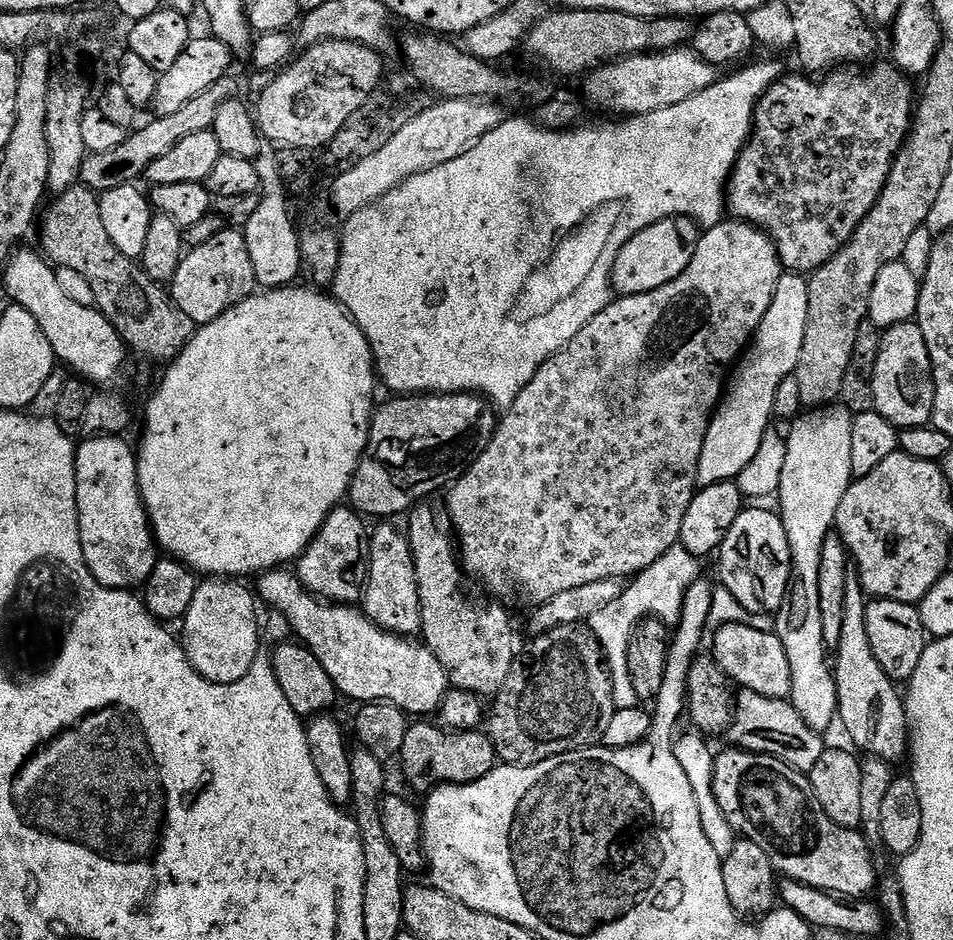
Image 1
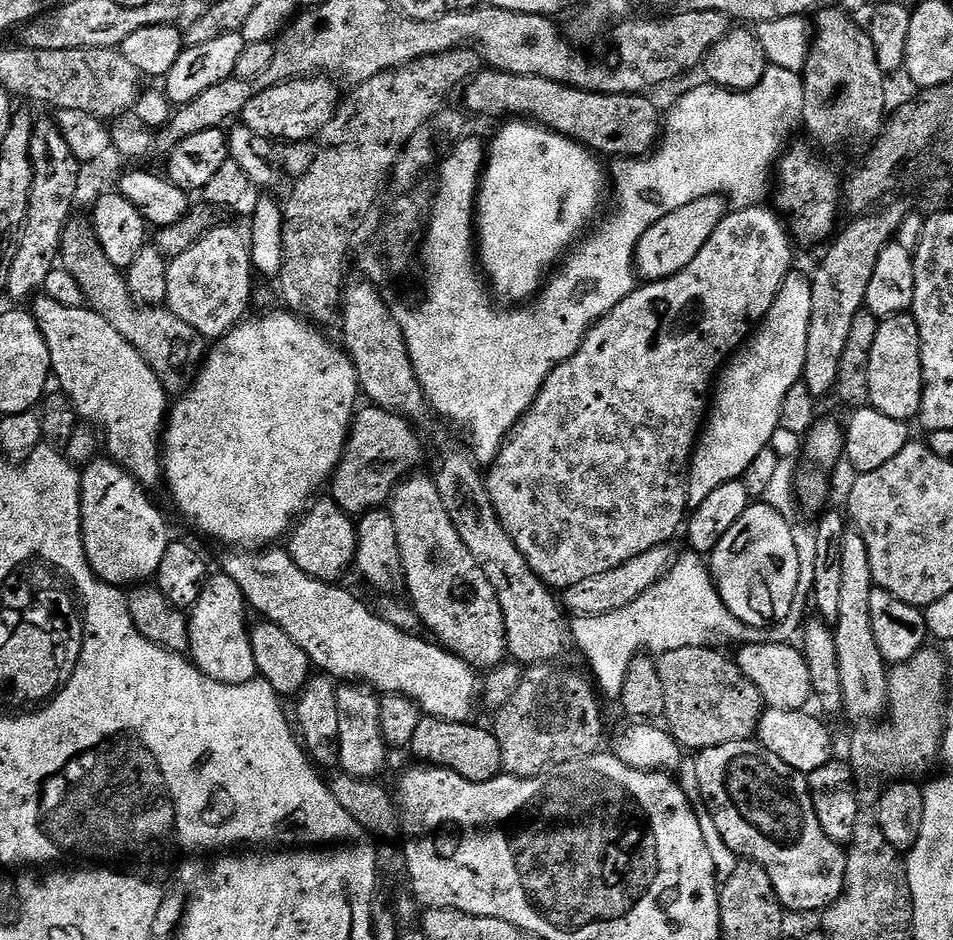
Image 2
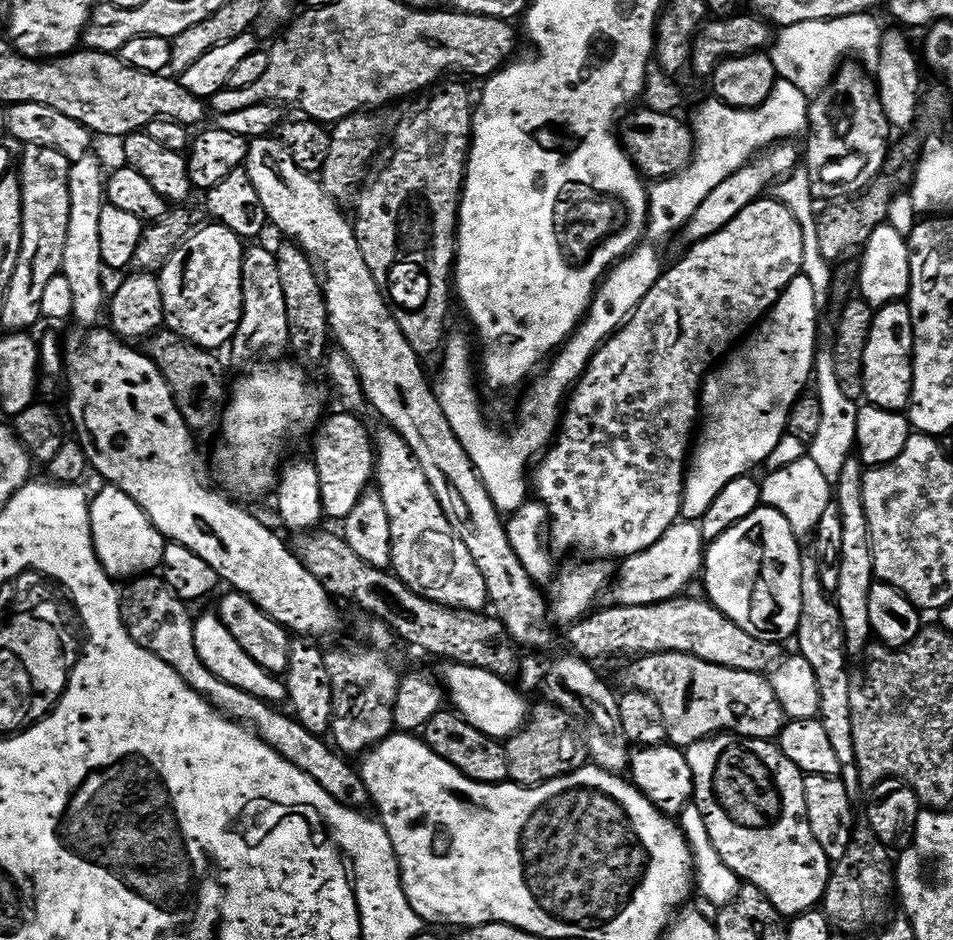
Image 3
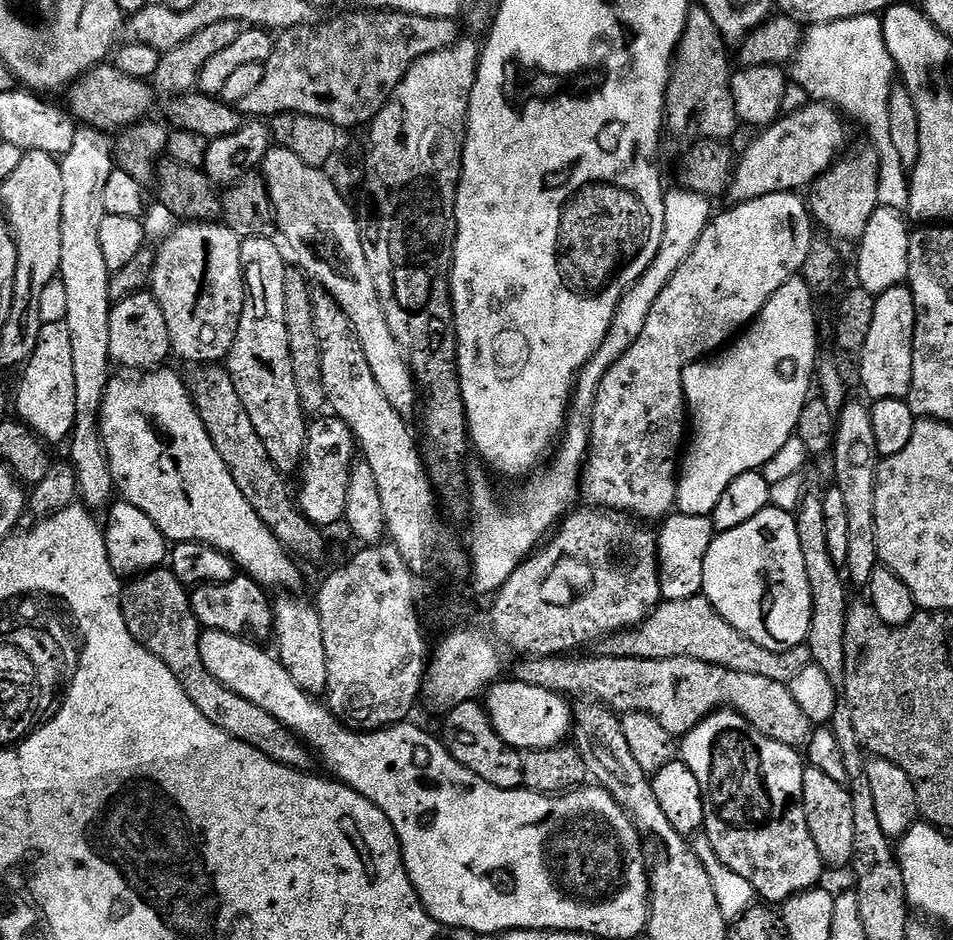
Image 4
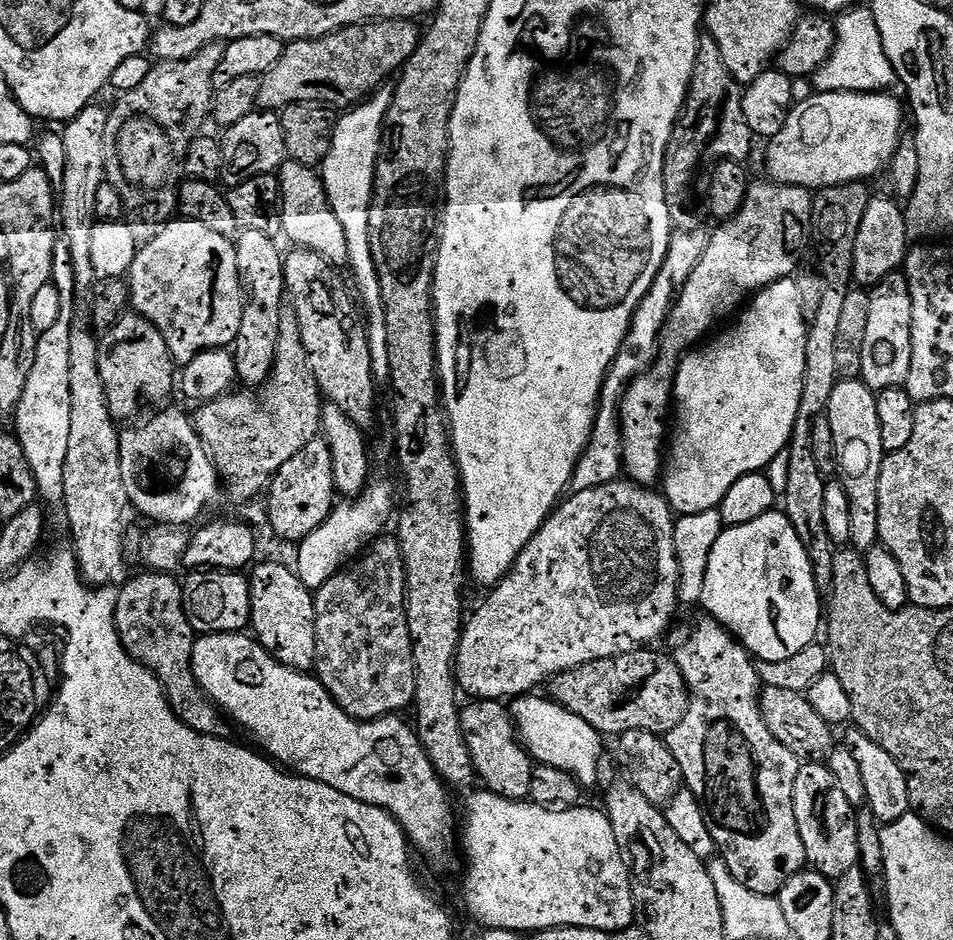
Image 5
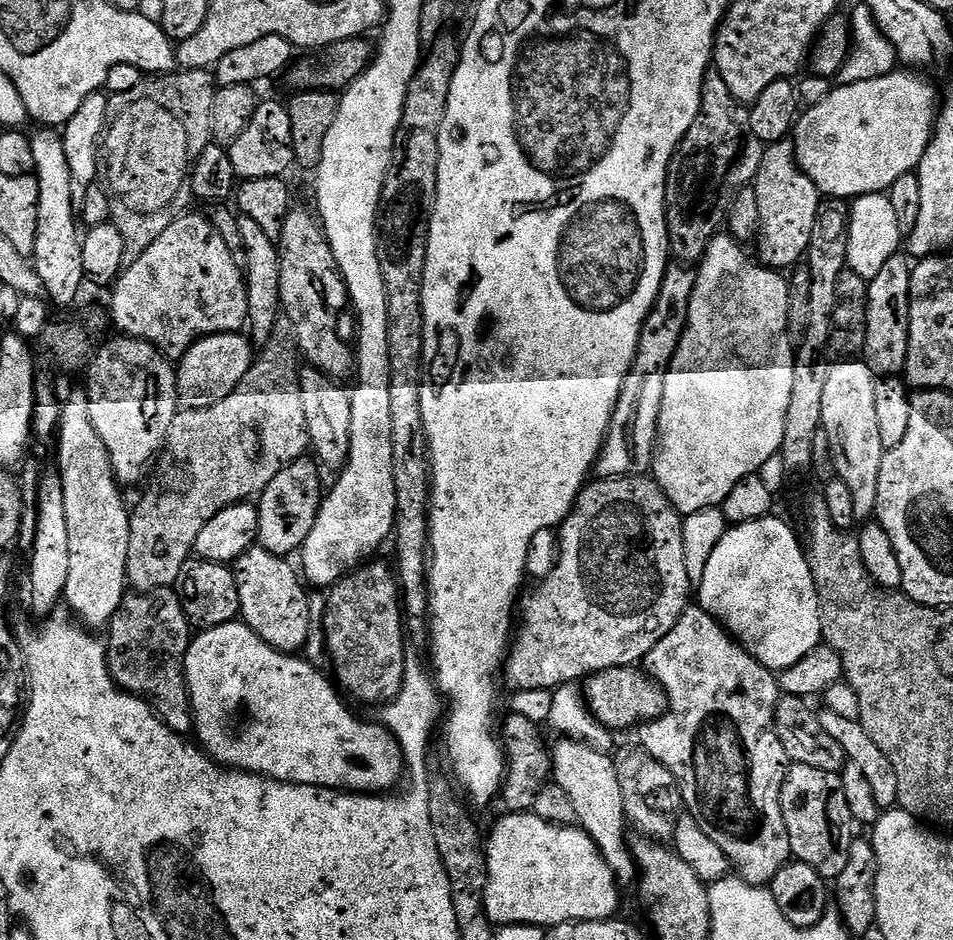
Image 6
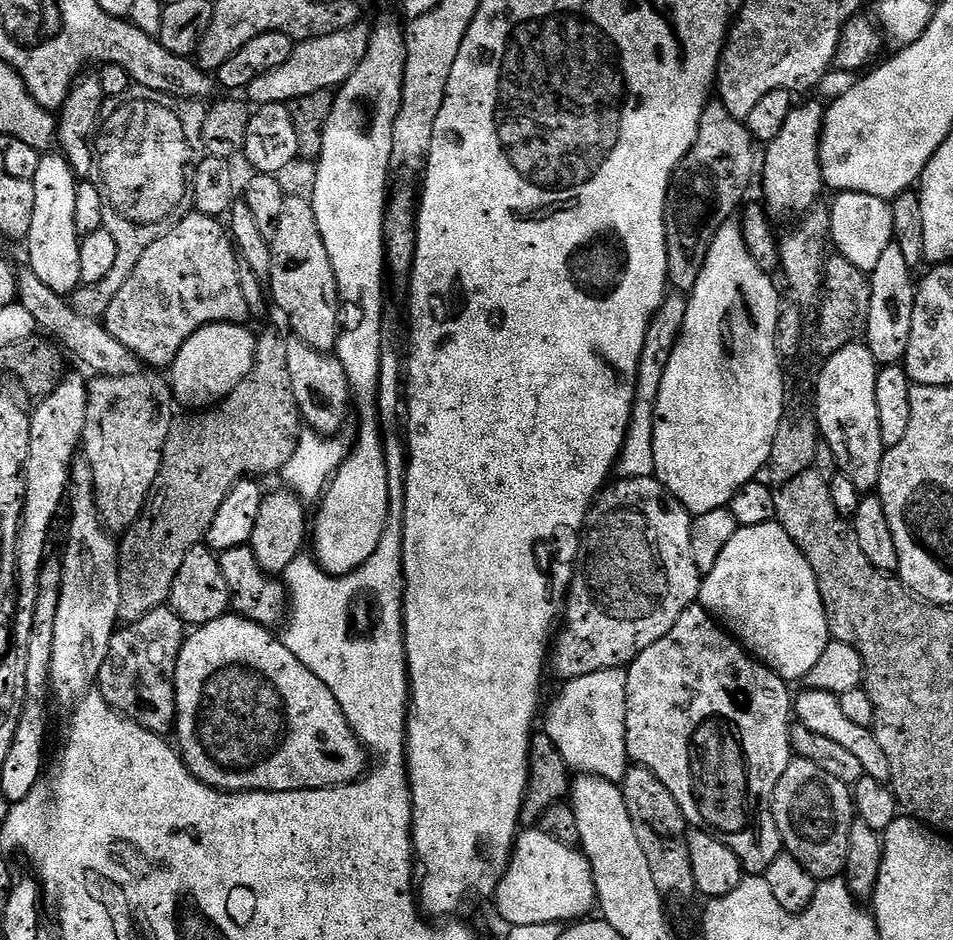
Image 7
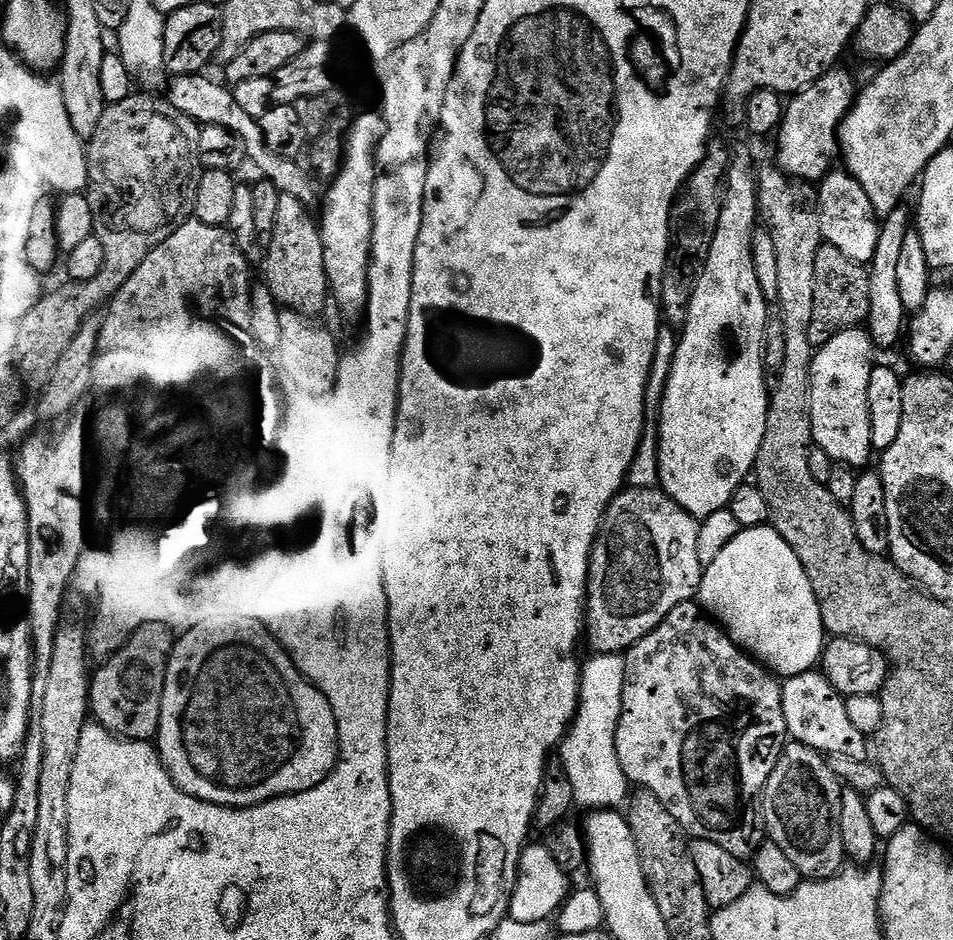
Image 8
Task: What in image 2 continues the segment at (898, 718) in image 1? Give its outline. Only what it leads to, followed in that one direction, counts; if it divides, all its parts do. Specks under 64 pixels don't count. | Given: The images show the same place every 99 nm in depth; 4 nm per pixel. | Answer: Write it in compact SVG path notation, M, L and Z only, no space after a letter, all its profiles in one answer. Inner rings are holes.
M845 527L842 538L842 591L834 633L837 642L838 676L844 695L843 711L848 712L850 719L860 720L856 722L879 721L888 710L890 668L878 650L878 642L874 642L874 625L870 623L870 594L873 587L870 553L866 551L866 541L856 528Z

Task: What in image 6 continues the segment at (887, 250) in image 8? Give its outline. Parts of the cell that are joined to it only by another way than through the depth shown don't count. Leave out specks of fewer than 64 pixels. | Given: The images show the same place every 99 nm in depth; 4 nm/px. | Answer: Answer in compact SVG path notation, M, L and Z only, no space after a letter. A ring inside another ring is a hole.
M897 254L882 266L874 279L868 281L868 309L866 310L866 346L862 353L865 364L875 372L877 377L900 376L904 371L904 363L908 357L908 327L910 326L910 278L913 265L909 257Z

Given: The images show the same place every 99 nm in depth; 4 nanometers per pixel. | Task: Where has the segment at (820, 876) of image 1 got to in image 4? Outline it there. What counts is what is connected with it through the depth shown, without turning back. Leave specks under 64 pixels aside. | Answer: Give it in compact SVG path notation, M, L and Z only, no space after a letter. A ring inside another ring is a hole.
M717 710L682 737L678 756L698 778L704 791L702 832L710 846L714 846L714 854L718 854L734 874L746 878L761 901L769 900L780 906L791 896L817 887L821 883L820 875L826 872L826 865L804 818L779 820L776 817L776 804L788 804L802 796L805 769L791 768L788 764L760 764L760 752L752 739L753 733L746 730L742 716L731 710Z

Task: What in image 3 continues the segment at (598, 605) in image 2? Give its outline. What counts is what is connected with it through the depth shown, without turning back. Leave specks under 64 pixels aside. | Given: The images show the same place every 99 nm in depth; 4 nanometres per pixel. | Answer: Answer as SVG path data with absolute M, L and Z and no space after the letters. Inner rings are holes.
M677 522L674 526L670 526L670 530L666 530L666 534L662 538L658 538L658 542L654 542L654 546L650 546L650 550L642 550L638 554L633 556L627 556L624 561L619 565L618 571L614 576L614 583L611 585L610 593L612 592L611 603L613 605L625 608L626 606L650 606L651 604L661 604L664 600L674 600L681 595L680 592L692 579L701 575L704 566L704 553L706 551L706 541L702 530L700 529L699 523L696 522Z

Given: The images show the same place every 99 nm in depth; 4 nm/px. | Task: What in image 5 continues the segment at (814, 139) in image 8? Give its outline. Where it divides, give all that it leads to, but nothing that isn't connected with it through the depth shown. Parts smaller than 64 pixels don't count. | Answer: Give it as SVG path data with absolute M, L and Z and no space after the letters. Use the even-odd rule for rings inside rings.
M753 183L739 214L723 221L720 229L709 235L706 254L698 258L698 266L694 266L694 272L686 278L672 304L660 335L656 360L624 389L619 415L620 442L624 449L622 468L627 479L637 484L652 486L661 479L666 463L666 437L670 432L670 409L674 404L674 381L686 353L713 331L716 320L731 317L761 288L789 279L805 259L804 251L810 248L813 193L789 184L767 183Z

